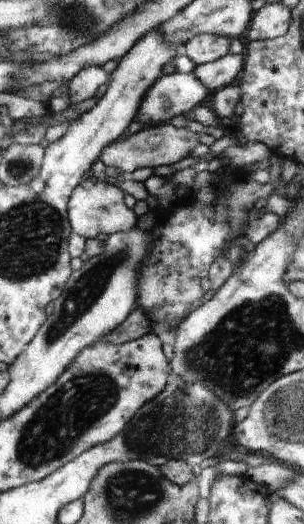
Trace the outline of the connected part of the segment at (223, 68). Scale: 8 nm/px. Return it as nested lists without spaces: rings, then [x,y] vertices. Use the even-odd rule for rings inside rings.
[[[227,54],[221,59],[195,66],[192,74],[208,91],[217,91],[237,79],[243,69],[244,54]]]

